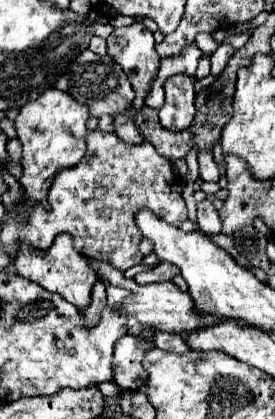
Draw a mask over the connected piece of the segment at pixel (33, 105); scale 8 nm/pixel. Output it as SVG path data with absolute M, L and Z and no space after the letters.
M46 89L36 101L26 103L16 121L16 133L22 143L22 167L24 175L20 179L20 185L28 199L36 203L46 203L48 189L54 181L54 177L68 167L74 167L80 163L80 159L86 155L86 121L90 119L90 113L84 105L74 101L66 91L60 89Z

